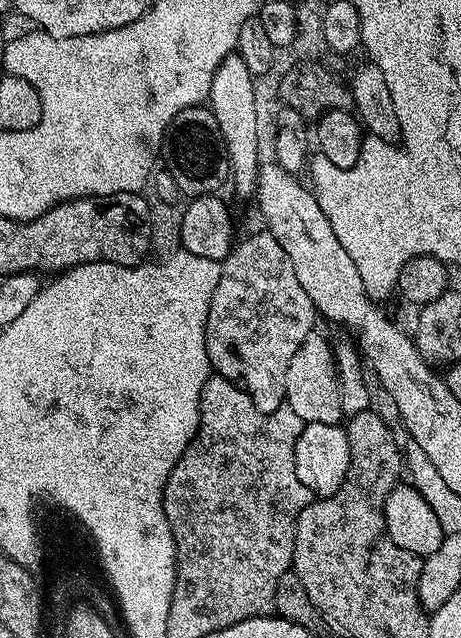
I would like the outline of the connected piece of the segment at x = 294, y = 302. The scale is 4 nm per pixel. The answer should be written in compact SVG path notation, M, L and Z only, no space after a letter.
M267 230L259 231L253 236L246 237L241 244L239 241L220 265L218 286L214 289L214 298L210 298L210 314L206 318L206 354L211 371L215 375L226 377L231 384L239 384L251 396L261 412L277 412L285 403L286 370L290 370L290 361L294 359L298 346L302 346L302 342L306 342L306 338L313 335L315 328L312 327L315 326L316 320L318 321L318 313L316 307L310 302L310 294L306 294L306 290L302 290L301 284L298 283L298 274L294 274L294 266L290 263L286 250L278 246L278 238L274 238Z

